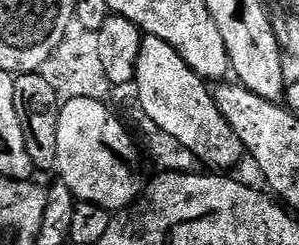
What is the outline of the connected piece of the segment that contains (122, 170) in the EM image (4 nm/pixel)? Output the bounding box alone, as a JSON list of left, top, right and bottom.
[55,98,142,214]

